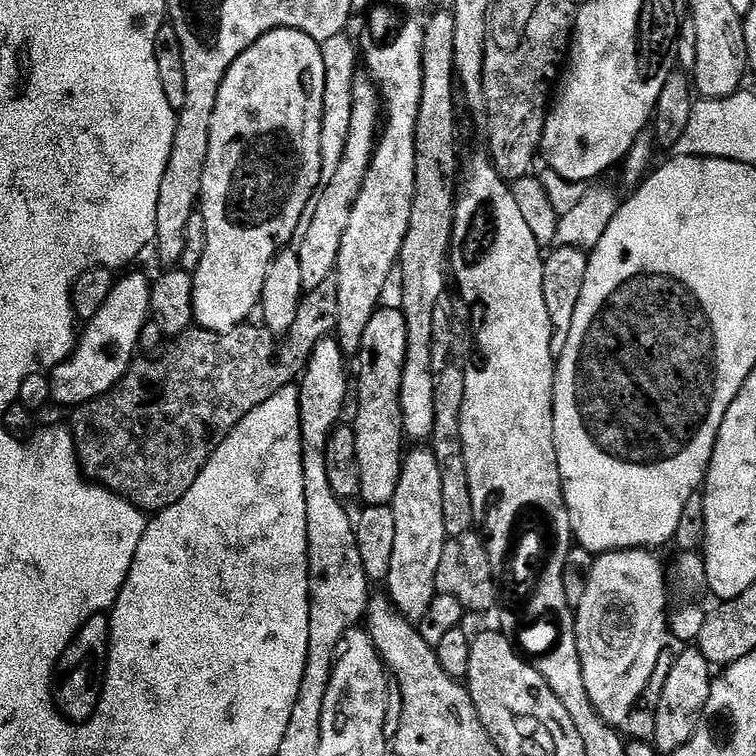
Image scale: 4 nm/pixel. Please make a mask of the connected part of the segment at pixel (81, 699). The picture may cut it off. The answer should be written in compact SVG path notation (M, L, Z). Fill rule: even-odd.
M101 614L92 616L82 626L82 630L76 632L76 637L68 643L62 658L56 664L56 671L52 677L52 696L54 708L65 720L83 722L92 715L92 711L100 701L100 689L104 683L104 667L108 665L108 616Z

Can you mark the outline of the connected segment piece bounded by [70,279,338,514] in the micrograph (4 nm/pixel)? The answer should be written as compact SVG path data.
M331 279L322 282L318 290L305 295L298 306L294 326L279 343L267 328L255 328L252 322L231 328L228 332L190 327L175 337L163 354L137 359L119 384L105 396L79 405L73 411L76 413L72 416L70 427L76 443L76 456L80 460L80 471L89 481L108 488L145 514L155 514L174 506L174 502L178 502L182 494L196 484L208 457L232 433L234 426L238 426L250 410L262 406L266 398L278 394L278 390L293 383L303 373L308 359L314 354L314 346L335 333L337 318L338 286L335 279Z

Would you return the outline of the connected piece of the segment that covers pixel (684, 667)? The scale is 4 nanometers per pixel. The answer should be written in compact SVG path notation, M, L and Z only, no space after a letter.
M688 646L683 650L685 652L681 656L677 655L673 659L672 669L666 678L666 686L662 686L662 698L656 707L654 747L660 754L665 752L675 754L679 748L686 746L686 742L690 742L712 689L714 672L708 659L700 653L699 647Z

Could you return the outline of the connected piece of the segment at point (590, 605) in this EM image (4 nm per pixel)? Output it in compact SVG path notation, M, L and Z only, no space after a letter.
M620 548L617 552L599 553L592 561L590 578L586 582L586 595L575 611L576 641L578 642L578 658L582 662L582 682L586 682L586 694L590 696L590 702L601 719L613 726L622 726L628 720L630 710L640 700L640 695L646 690L650 682L650 674L654 674L654 666L658 666L658 658L666 650L664 639L670 636L670 616L668 610L668 588L664 585L664 570L660 566L660 560L655 551L647 548Z

